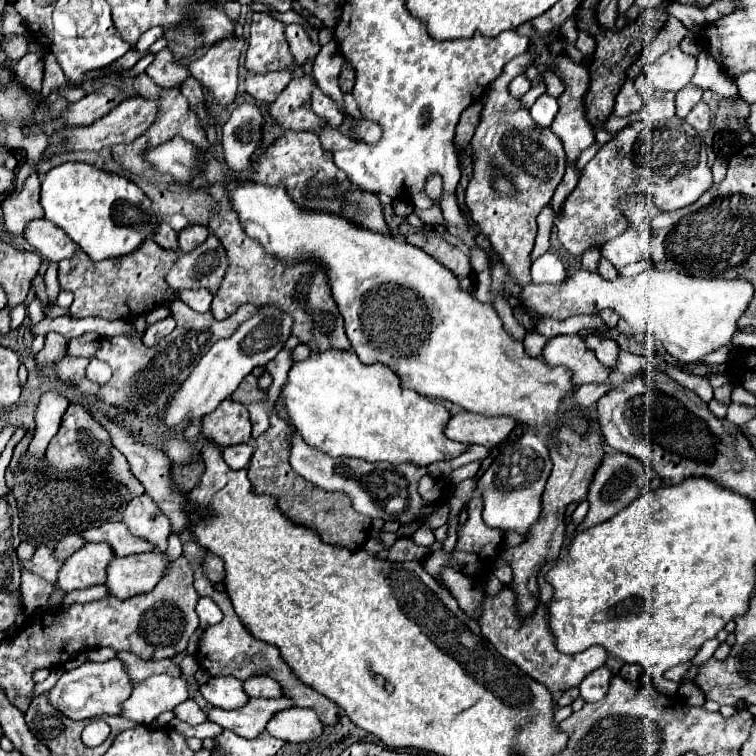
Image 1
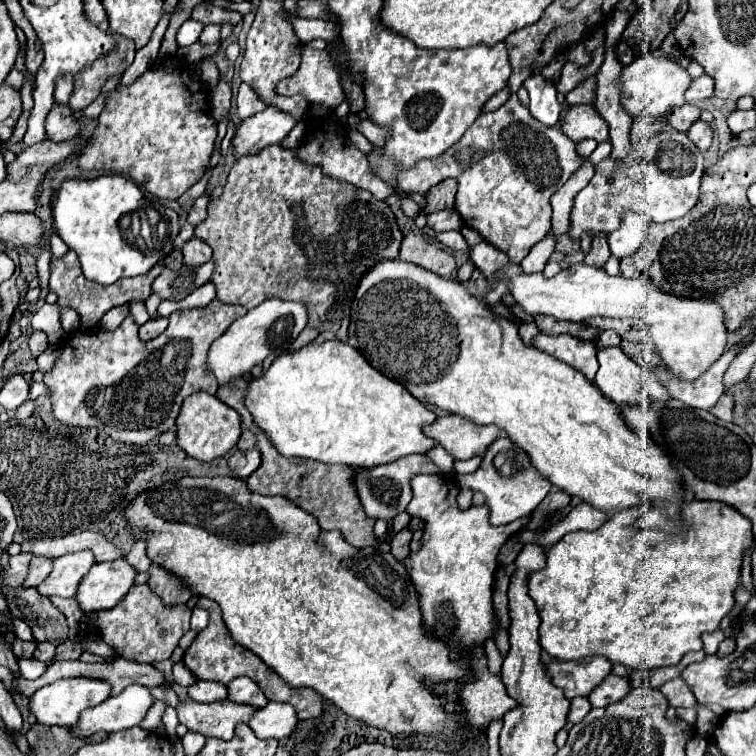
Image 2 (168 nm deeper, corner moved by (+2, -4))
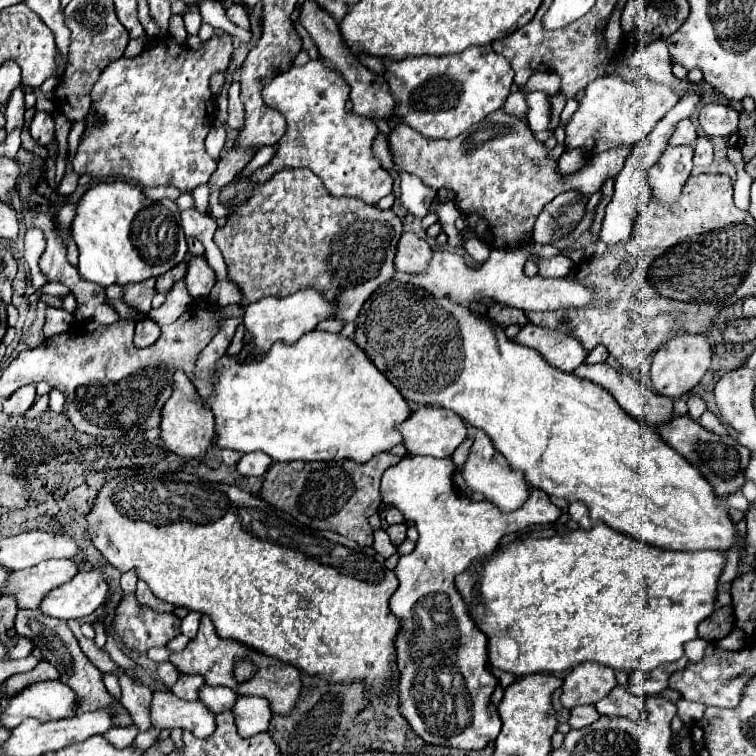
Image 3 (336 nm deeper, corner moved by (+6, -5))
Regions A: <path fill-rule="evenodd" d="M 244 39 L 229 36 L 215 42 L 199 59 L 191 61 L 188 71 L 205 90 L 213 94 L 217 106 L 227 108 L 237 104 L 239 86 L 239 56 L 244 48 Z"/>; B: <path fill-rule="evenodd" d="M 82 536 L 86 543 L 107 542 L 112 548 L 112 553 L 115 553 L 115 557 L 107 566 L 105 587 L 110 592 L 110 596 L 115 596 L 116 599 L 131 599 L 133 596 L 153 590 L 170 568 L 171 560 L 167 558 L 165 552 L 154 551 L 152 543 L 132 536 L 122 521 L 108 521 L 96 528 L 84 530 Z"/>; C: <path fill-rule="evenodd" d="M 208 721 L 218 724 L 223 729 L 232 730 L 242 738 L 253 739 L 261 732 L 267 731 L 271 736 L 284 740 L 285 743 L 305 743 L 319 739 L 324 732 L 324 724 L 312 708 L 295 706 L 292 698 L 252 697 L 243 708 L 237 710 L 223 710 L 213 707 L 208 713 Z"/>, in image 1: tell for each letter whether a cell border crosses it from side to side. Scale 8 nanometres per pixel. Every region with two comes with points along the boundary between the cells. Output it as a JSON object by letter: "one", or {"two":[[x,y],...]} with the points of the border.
{"A":"one","B":{"two":[[152,550],[133,554],[115,557]]},"C":{"two":[[294,707],[283,708],[277,711],[267,721],[266,730]]}}

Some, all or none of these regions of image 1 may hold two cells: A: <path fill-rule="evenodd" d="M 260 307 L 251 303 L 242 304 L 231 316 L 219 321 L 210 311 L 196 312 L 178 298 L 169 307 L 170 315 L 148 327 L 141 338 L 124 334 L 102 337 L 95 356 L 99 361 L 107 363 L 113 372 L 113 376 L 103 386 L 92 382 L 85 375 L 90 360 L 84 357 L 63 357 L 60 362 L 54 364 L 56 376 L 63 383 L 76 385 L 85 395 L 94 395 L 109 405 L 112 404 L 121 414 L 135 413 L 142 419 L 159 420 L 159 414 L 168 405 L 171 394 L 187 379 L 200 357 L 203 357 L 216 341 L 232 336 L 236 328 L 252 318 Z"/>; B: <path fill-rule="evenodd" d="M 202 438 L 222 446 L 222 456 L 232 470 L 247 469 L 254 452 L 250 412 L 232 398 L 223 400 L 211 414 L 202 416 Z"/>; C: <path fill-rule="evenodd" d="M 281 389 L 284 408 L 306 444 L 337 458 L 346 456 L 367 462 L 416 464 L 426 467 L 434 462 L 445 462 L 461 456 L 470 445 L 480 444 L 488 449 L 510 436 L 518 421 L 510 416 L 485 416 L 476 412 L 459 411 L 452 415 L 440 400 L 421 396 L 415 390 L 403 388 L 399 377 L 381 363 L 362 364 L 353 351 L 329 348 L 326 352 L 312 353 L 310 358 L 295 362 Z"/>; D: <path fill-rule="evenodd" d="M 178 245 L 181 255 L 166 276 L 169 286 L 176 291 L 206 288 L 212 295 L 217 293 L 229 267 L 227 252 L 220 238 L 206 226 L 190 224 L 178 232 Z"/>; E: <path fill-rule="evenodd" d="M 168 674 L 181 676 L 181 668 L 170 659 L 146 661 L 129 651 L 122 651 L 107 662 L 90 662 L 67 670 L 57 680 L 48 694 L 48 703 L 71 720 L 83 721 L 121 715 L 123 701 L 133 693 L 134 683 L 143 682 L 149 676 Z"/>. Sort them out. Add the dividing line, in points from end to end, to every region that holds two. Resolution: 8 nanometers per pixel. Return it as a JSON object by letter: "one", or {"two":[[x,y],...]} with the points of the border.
{"A":{"two":[[170,314],[175,324],[174,328],[167,335],[153,346],[144,344],[140,338]]},"B":{"two":[[251,442],[227,445],[222,448]]},"C":{"two":[[452,415],[444,426],[443,432],[450,439],[463,441],[469,445]]},"D":{"two":[[210,231],[199,245],[181,254]]},"E":{"two":[[116,657],[124,664],[127,674],[133,683]]}}

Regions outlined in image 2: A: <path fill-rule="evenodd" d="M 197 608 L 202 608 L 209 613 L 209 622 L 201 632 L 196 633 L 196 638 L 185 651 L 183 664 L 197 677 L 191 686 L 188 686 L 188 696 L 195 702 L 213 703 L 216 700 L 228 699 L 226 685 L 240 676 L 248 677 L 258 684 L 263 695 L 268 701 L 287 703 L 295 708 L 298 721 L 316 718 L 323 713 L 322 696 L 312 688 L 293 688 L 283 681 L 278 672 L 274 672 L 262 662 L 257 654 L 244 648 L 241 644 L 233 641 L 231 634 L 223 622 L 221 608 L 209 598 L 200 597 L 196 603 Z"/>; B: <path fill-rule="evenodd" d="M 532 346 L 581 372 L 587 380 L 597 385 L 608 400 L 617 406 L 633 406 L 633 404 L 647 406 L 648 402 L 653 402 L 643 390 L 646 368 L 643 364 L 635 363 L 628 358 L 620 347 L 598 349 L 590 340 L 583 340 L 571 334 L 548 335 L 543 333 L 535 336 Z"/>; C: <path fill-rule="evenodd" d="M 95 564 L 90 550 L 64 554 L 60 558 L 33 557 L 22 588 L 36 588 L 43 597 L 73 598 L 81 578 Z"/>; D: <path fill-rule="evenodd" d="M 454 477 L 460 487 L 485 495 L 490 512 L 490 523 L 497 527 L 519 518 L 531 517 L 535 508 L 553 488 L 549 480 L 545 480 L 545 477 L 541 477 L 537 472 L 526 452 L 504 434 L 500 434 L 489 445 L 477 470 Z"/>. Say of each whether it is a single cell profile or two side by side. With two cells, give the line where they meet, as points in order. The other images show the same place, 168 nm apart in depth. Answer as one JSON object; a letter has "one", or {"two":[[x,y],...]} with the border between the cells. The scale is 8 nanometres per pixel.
{"A":{"two":[[198,680],[212,679],[225,685]]},"B":{"two":[[598,349],[596,351],[597,369],[593,380]]},"C":{"two":[[54,559],[50,571],[36,587]]},"D":"one"}

